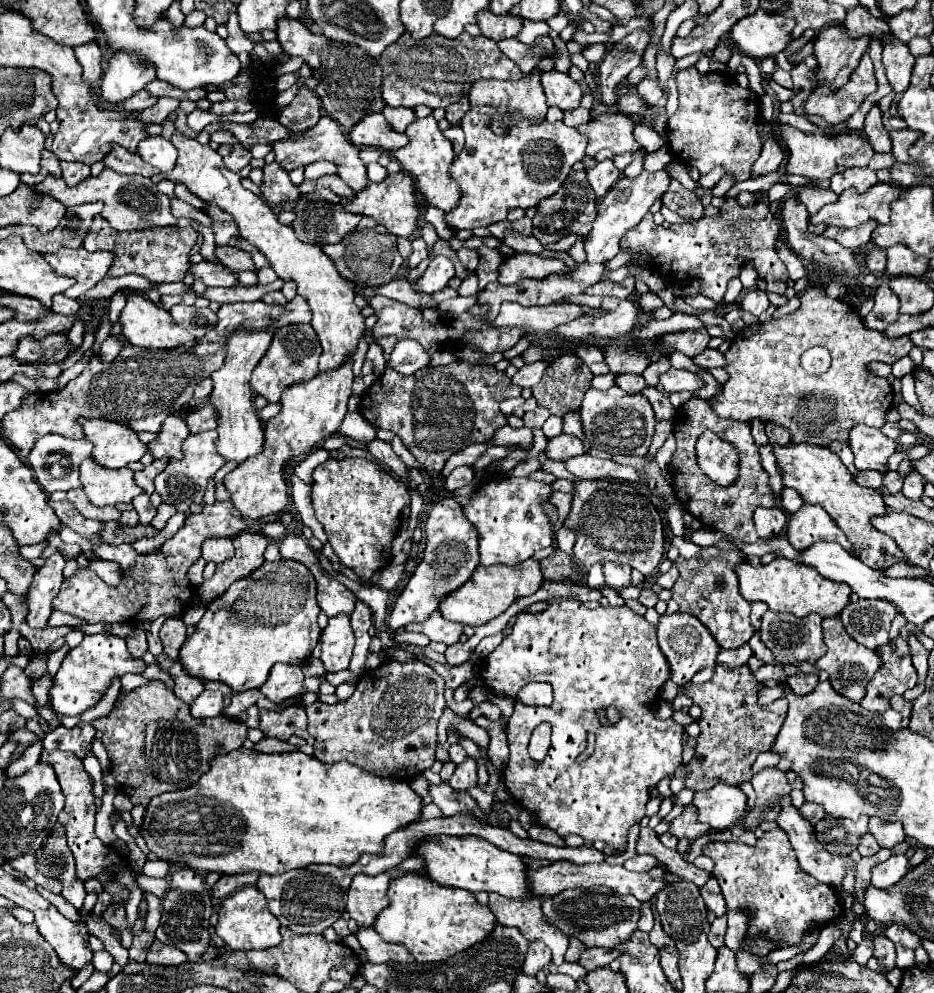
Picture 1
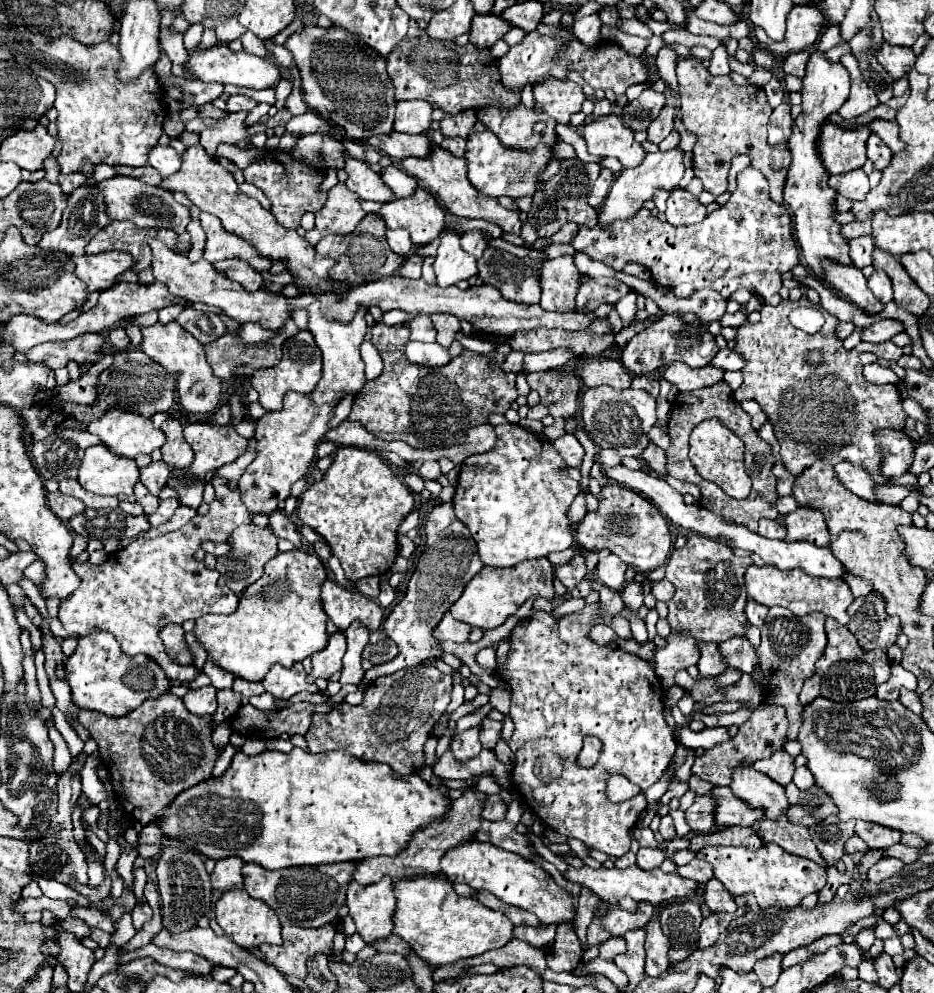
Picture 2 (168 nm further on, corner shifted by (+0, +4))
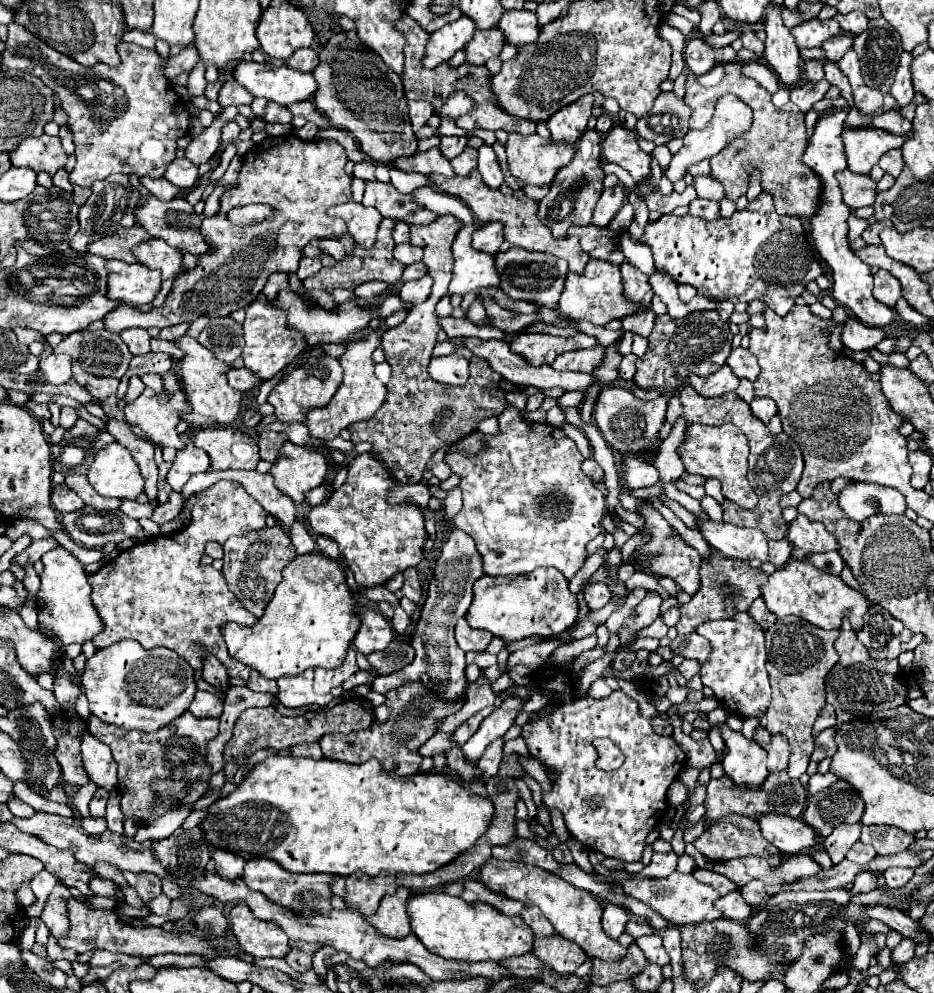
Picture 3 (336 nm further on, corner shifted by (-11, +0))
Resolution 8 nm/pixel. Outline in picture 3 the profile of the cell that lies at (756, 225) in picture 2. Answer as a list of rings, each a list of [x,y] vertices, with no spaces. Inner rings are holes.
[[[762,190],[756,200],[748,204],[744,212],[736,212],[732,218],[718,218],[716,222],[704,222],[702,218],[692,216],[674,216],[664,214],[656,222],[648,222],[640,238],[642,244],[650,246],[658,272],[668,274],[676,284],[690,284],[698,290],[698,296],[716,300],[716,302],[766,302],[778,316],[788,314],[794,306],[796,296],[800,296],[808,282],[816,280],[822,274],[820,264],[812,254],[812,246],[804,234],[802,222],[796,216],[778,216],[774,210],[772,194]]]

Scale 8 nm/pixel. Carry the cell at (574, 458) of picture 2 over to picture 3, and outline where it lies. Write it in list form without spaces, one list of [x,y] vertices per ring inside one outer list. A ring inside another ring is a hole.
[[[584,458],[584,462],[582,462],[582,472],[588,476],[588,478],[592,478],[592,480],[602,480],[602,468],[596,464],[596,460],[594,458]]]

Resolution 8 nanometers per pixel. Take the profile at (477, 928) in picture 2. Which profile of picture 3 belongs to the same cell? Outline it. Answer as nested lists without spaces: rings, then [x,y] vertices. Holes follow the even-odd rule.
[[[420,892],[406,902],[408,916],[412,920],[412,932],[432,950],[446,960],[456,962],[480,962],[480,960],[504,960],[508,956],[520,956],[532,950],[532,930],[522,918],[510,918],[488,904],[468,904],[462,898],[446,892]]]

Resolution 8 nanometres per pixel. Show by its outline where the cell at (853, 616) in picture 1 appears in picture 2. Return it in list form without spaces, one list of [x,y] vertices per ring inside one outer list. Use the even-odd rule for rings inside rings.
[[[871,592],[867,596],[855,598],[849,606],[849,630],[857,638],[859,646],[865,650],[885,650],[895,644],[901,632],[901,622],[897,616],[887,616],[885,602],[879,594]]]

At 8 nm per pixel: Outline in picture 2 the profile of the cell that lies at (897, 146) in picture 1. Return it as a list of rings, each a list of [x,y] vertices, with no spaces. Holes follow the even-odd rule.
[[[875,118],[869,122],[869,128],[897,154],[899,150],[903,150],[903,142],[899,140],[899,126],[895,120],[881,120]]]

